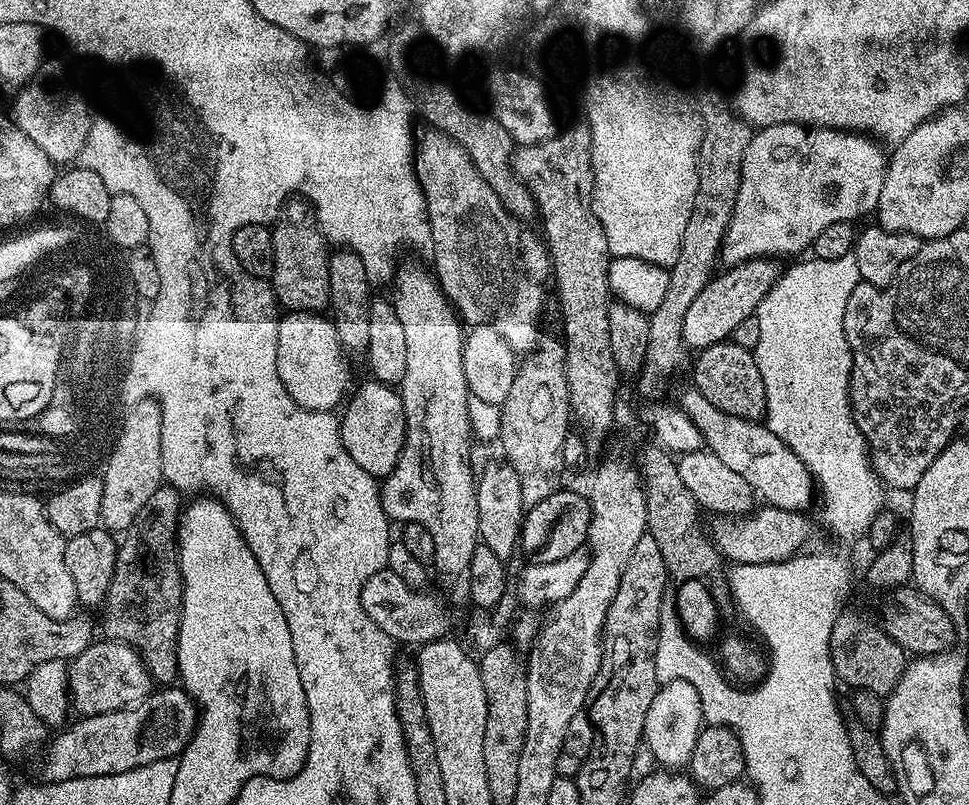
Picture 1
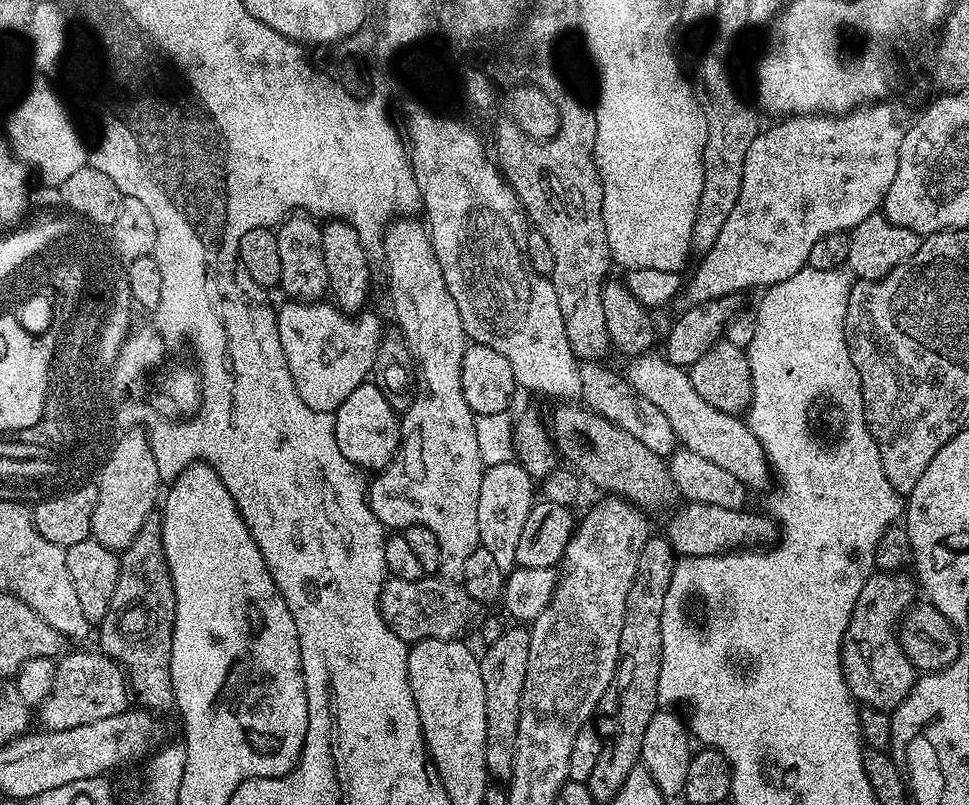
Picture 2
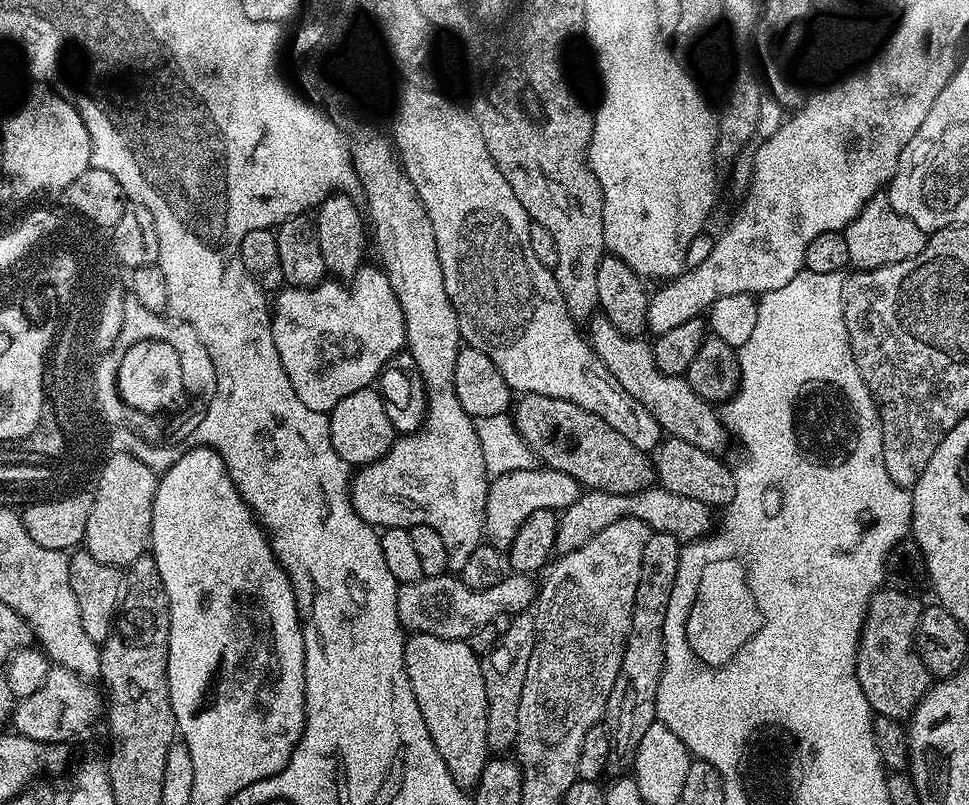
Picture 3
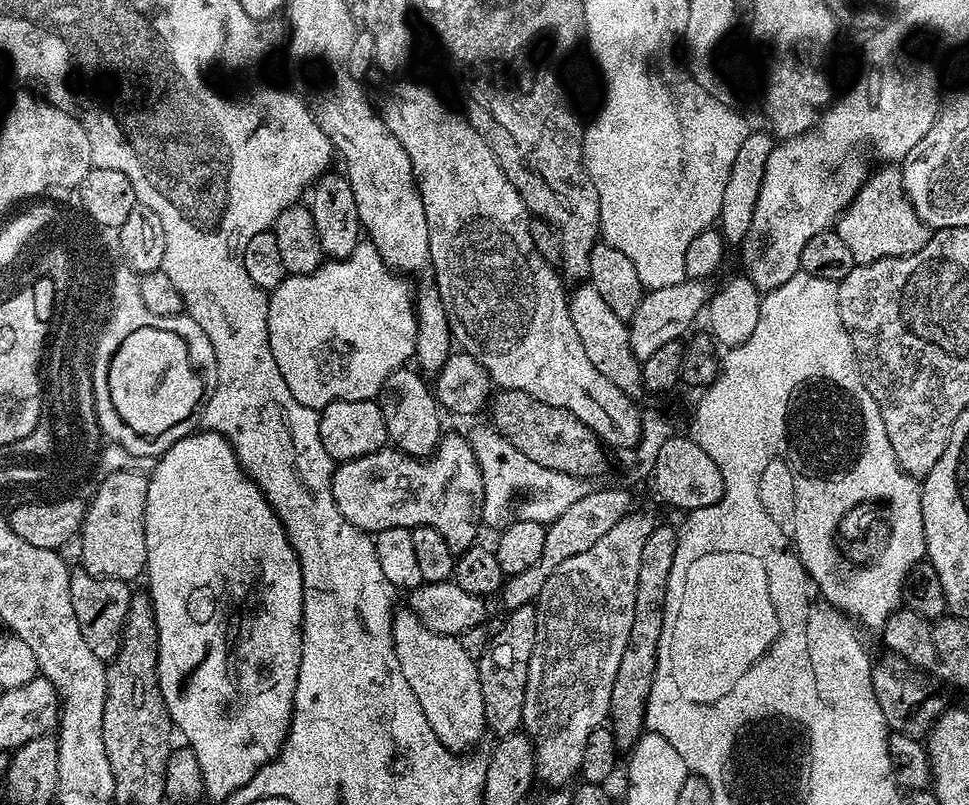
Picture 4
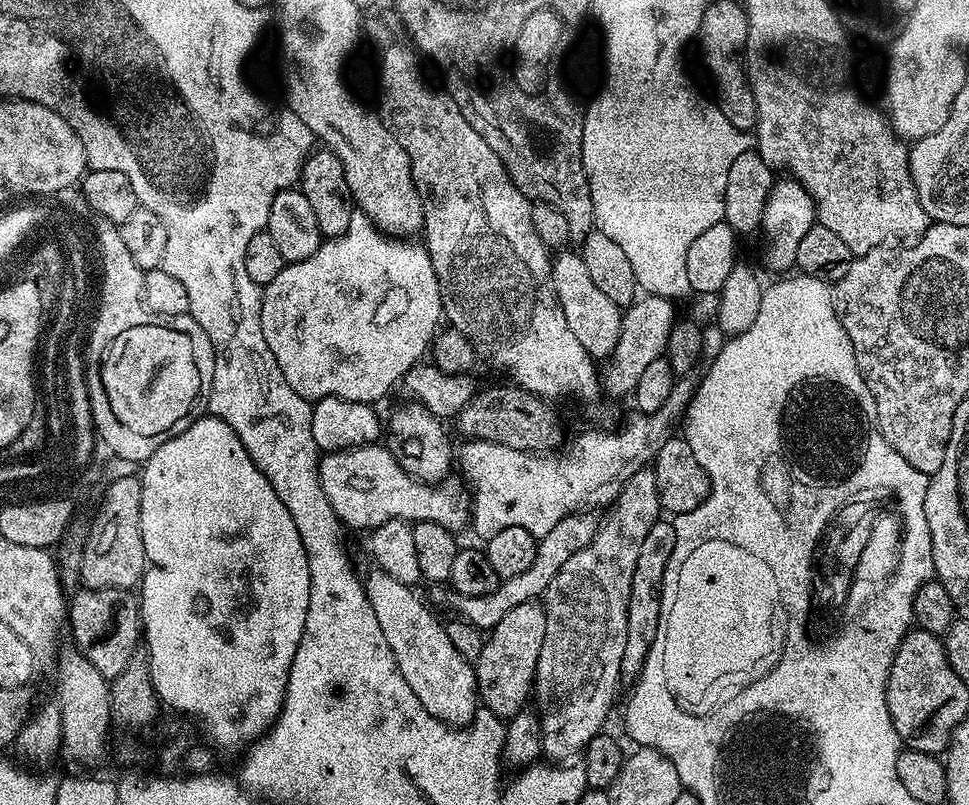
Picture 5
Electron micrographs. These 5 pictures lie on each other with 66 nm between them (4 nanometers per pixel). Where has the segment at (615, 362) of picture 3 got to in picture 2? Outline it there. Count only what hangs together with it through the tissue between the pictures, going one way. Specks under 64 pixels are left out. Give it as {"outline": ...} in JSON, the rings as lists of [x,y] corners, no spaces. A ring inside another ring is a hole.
{"outline":[[[655,351],[644,352],[627,361],[626,379],[633,390],[648,402],[654,402],[654,406],[666,414],[672,432],[683,447],[694,454],[702,454],[702,458],[722,466],[722,470],[730,470],[730,474],[749,489],[762,487],[768,476],[770,480],[770,461],[747,423],[739,415],[710,406],[710,402],[703,400],[698,390],[694,390],[694,382],[690,382],[685,369],[670,363],[663,355],[656,355]]]}

